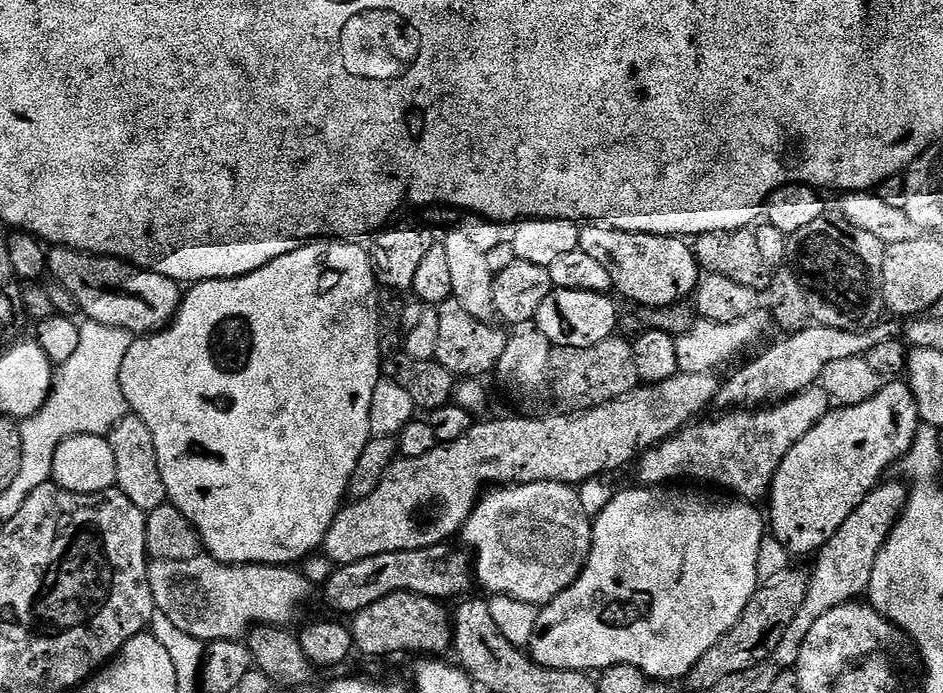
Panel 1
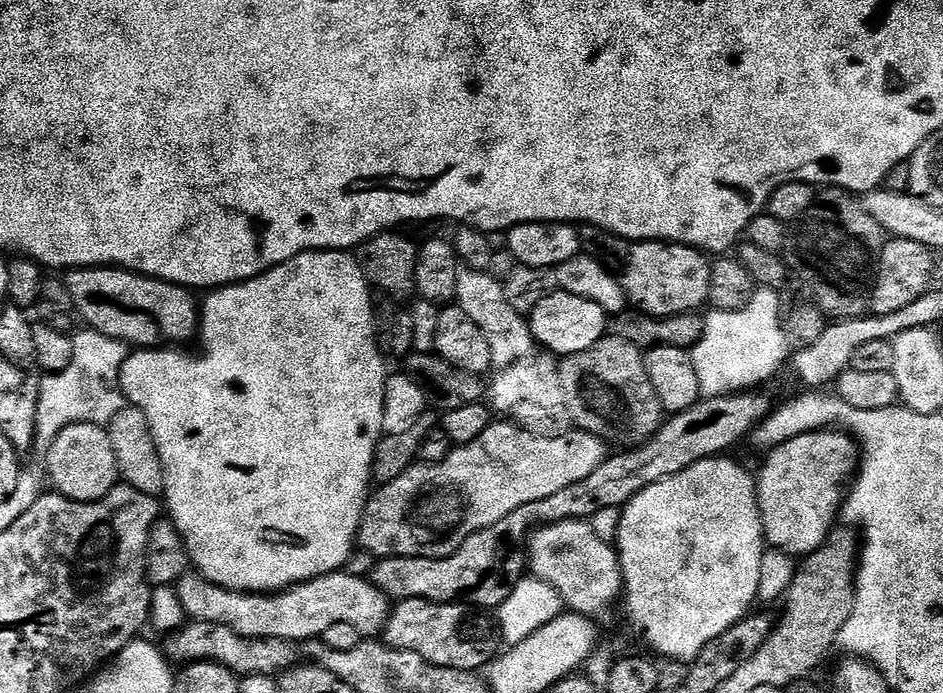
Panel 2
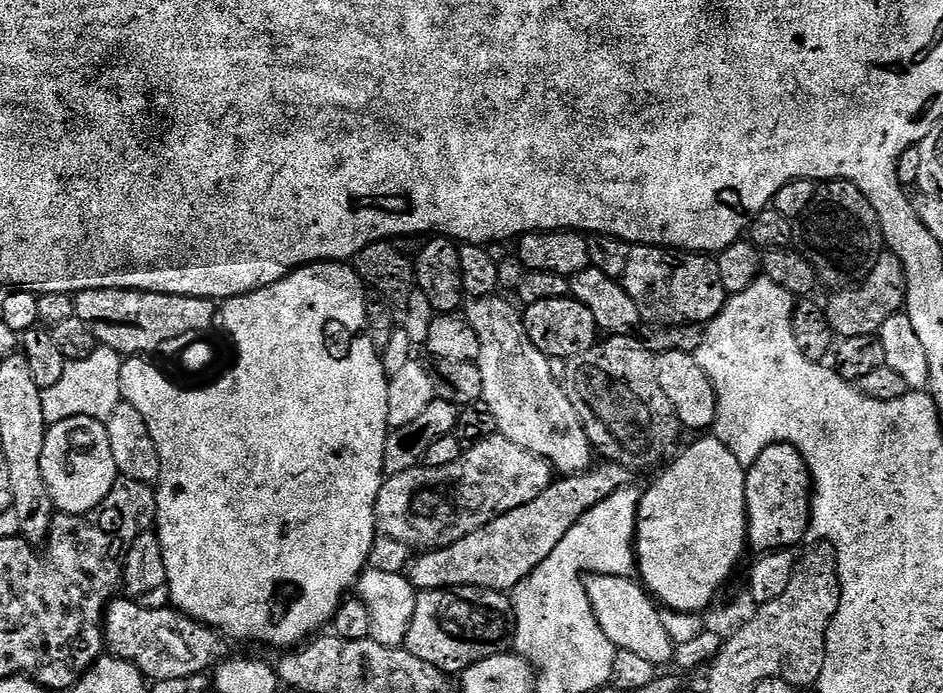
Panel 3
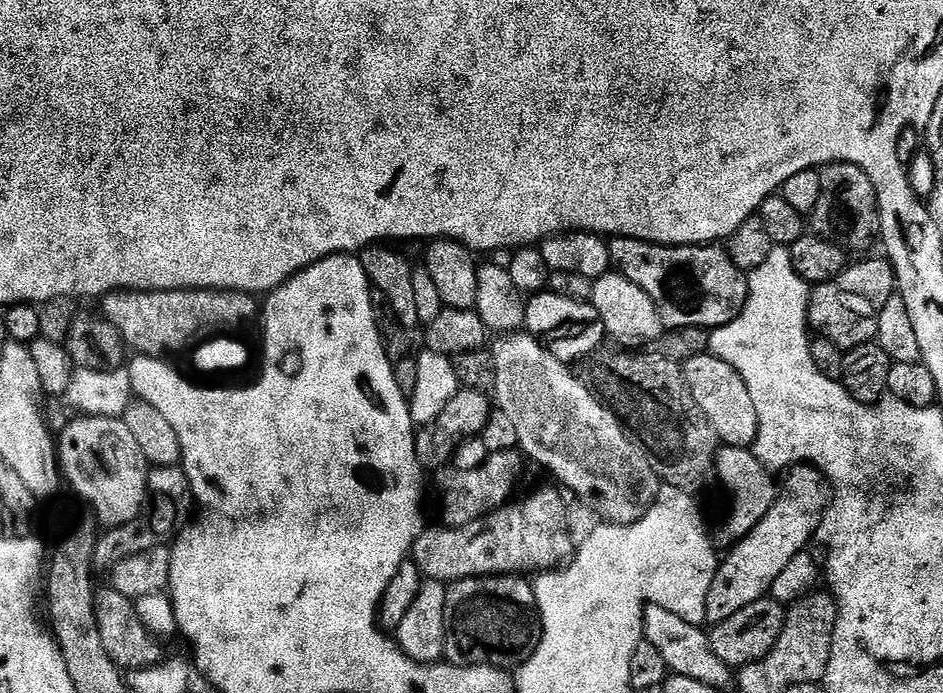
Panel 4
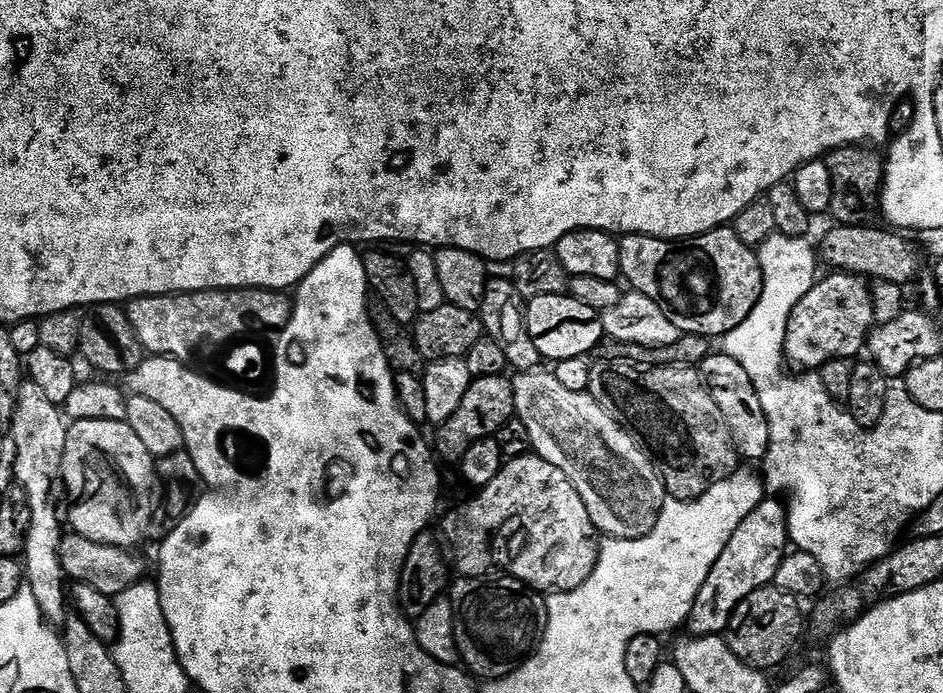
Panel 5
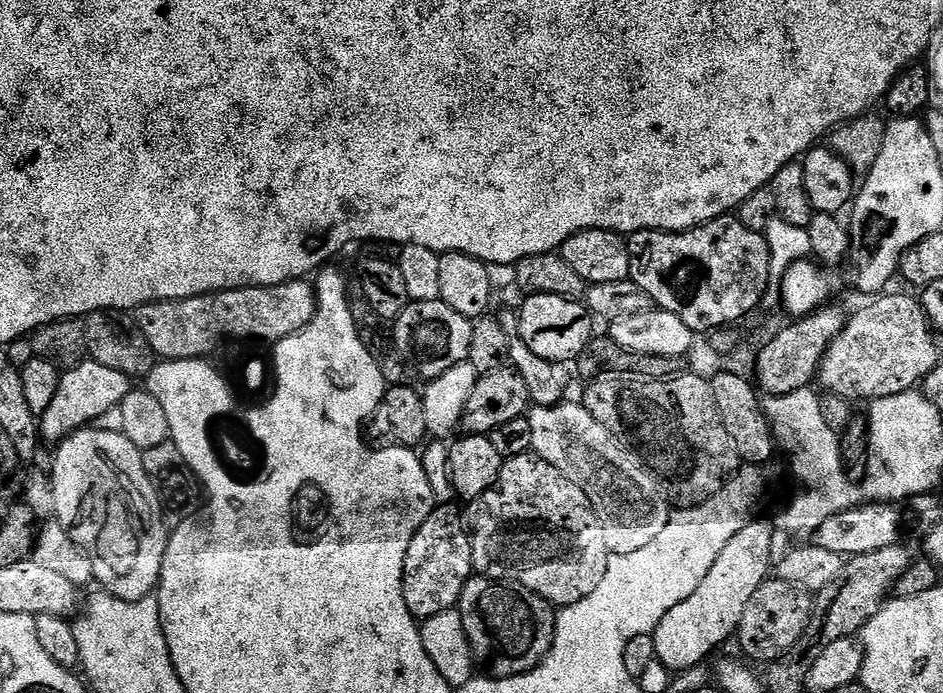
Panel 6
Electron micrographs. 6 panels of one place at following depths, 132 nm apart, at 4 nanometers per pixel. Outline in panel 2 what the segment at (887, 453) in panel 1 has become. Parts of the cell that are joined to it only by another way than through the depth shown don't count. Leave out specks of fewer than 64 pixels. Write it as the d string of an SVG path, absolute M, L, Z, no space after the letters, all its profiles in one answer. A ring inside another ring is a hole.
M843 430L803 432L776 445L765 456L760 476L758 472L755 477L765 541L791 556L808 556L818 551L837 527L846 485L858 467L858 445Z

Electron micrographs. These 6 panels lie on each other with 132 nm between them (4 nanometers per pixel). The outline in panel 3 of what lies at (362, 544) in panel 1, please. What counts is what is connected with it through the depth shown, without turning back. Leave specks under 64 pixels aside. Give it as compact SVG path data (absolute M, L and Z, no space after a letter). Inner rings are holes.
M499 434L490 435L482 440L473 443L471 447L464 450L461 456L454 461L453 464L442 466L441 468L427 468L421 466L419 468L411 468L402 474L394 474L385 479L383 486L380 487L378 494L378 502L376 503L376 527L379 535L389 536L398 542L407 544L409 549L416 550L435 550L445 548L454 542L458 542L462 538L466 538L466 534L474 534L474 530L478 530L482 526L490 523L495 516L506 514L510 510L514 510L518 506L522 506L526 502L534 502L534 498L538 498L545 490L547 490L554 482L554 469L543 456L536 456L533 452L526 451L522 446L518 446L514 442L510 442L506 437Z

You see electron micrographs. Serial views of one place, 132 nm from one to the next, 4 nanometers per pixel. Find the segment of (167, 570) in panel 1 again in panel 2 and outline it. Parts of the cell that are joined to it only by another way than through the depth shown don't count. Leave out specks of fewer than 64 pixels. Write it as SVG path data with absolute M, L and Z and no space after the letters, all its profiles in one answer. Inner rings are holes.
M346 570L331 572L325 576L319 576L313 580L307 580L301 584L293 584L292 587L284 589L283 592L232 592L228 588L220 588L205 580L199 574L185 574L181 580L174 585L178 598L182 602L182 610L189 621L214 622L222 626L230 626L238 634L242 634L251 640L262 638L282 638L293 642L303 642L322 638L330 626L338 622L347 622L358 630L361 637L376 638L388 627L390 615L389 596L373 584L371 579L365 577L352 577Z

